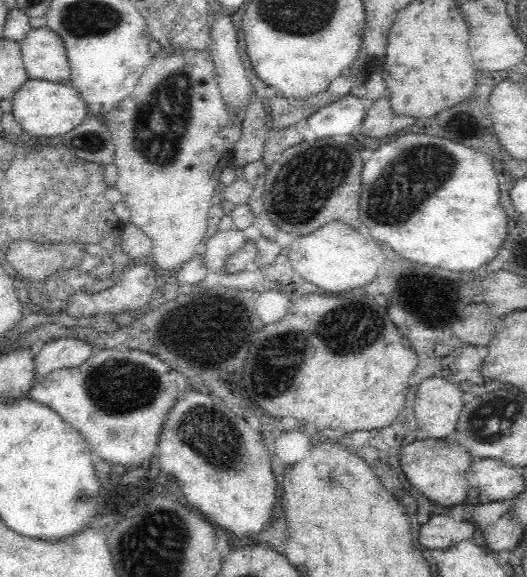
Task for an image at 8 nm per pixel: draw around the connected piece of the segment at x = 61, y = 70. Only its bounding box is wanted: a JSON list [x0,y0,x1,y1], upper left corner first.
[19,26,70,83]

